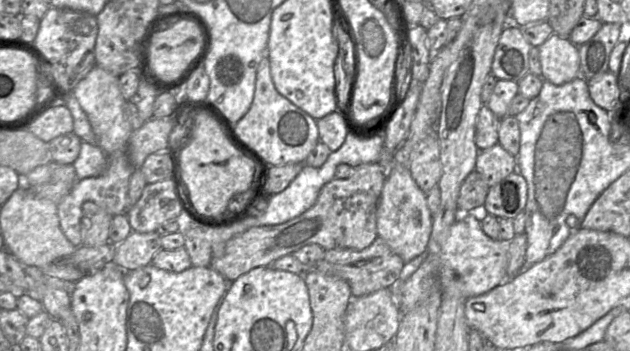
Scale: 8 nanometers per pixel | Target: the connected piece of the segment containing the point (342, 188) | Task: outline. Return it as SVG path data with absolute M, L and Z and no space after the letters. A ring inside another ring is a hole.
M379 162L365 163L353 167L352 174L344 179L333 178L320 190L315 203L299 216L282 224L251 227L225 243L221 257L212 257L210 267L218 271L226 280L233 281L249 270L272 262L284 255L291 254L308 244L318 244L323 249L352 248L361 250L369 246L377 237L376 207L383 184L388 175L388 166Z

